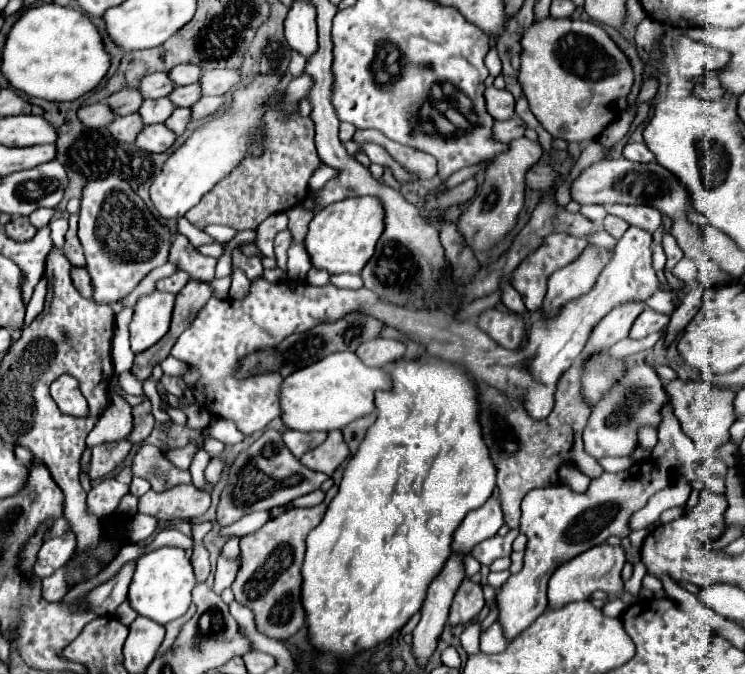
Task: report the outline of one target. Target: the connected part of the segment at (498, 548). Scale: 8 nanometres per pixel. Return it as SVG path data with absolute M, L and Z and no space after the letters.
M510 530L506 536L490 536L486 540L482 540L480 544L476 544L472 548L472 556L484 564L484 566L490 566L496 558L502 558L502 556L510 556L512 554L512 542L514 538L518 536L520 532L518 530Z

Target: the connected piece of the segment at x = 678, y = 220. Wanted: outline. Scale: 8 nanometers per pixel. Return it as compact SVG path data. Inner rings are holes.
M604 158L580 172L580 176L572 182L570 186L570 196L578 204L648 204L660 210L662 214L670 216L674 220L672 226L672 236L678 240L678 244L692 242L700 228L694 224L688 224L686 220L686 210L690 208L688 192L686 188L660 164L650 162L650 164L638 164L630 162L626 158Z

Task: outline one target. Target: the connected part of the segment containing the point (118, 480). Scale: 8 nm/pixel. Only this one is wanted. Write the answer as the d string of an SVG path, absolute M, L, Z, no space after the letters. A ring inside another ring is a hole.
M124 466L114 476L104 478L96 486L92 486L92 490L88 492L88 500L86 500L88 514L92 514L96 518L104 518L104 516L114 514L122 496L126 496L130 490L132 476L134 476L132 468Z

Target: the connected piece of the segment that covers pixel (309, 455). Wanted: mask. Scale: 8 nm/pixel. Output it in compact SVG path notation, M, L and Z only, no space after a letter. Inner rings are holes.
M332 430L326 438L326 442L322 442L318 448L306 452L300 462L310 468L310 470L318 470L324 472L328 476L334 474L334 470L344 462L342 460L342 448L344 448L344 460L350 456L350 450L340 434L340 430Z

